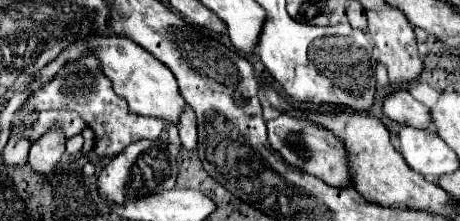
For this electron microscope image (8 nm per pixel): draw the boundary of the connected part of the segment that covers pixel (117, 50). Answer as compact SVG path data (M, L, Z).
M94 35L94 37L90 37L90 43L74 43L74 45L70 45L66 51L60 53L58 59L54 59L48 67L44 67L40 71L36 83L32 83L32 89L36 91L48 79L52 79L62 69L62 65L66 61L78 59L80 55L84 55L88 51L94 51L94 55L102 61L102 69L104 69L106 77L112 79L114 91L128 101L128 107L132 109L132 113L158 117L158 119L162 119L166 123L174 123L174 125L180 121L180 113L184 111L186 101L180 95L176 77L156 57L152 57L146 49L142 49L140 45L136 45L134 41L130 41L126 37L100 37L100 35Z

